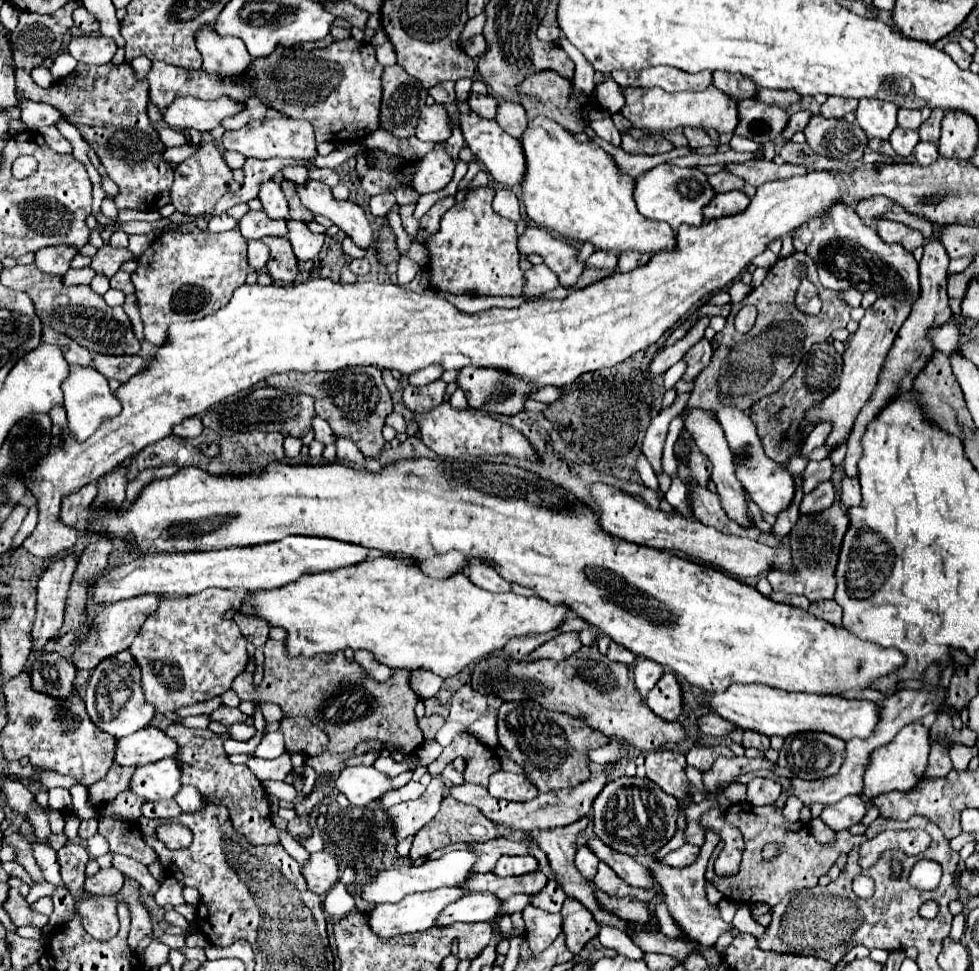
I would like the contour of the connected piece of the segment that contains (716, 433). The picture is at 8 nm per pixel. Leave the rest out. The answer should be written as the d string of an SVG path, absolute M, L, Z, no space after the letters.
M687 408L683 414L683 420L685 420L685 428L697 442L699 452L711 462L711 480L717 484L717 492L721 496L721 504L723 504L727 516L741 526L751 526L751 522L747 520L747 502L743 496L743 486L735 476L733 454L729 454L729 446L725 442L725 434L723 434L719 420L715 418L715 414L711 410L703 410L703 408Z

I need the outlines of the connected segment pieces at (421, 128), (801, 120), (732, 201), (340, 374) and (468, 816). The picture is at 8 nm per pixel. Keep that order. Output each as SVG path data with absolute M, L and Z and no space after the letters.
M441 104L425 106L421 110L415 136L423 142L445 142L451 136L447 110Z
M799 110L797 114L793 114L793 116L791 116L791 120L789 120L789 124L787 124L787 128L783 130L783 138L785 138L785 140L789 140L795 132L805 130L805 126L807 126L809 118L811 118L811 112L809 112L809 110Z
M723 192L711 198L711 202L703 208L703 214L707 220L713 220L713 218L737 214L739 210L745 210L745 206L749 206L749 198L745 192Z
M351 366L337 372L309 372L309 374L277 374L269 378L271 386L309 394L315 398L315 412L323 420L329 422L335 436L349 438L357 444L365 458L377 458L385 446L381 436L381 428L385 424L385 416L393 410L391 394L383 384L381 372L375 366Z
M445 796L437 816L415 834L409 856L411 858L421 858L421 856L431 854L433 850L445 848L445 846L449 846L453 842L487 842L487 840L493 840L493 838L507 838L507 840L523 842L523 840L527 840L527 834L521 832L521 830L515 830L515 828L507 828L503 824L495 824L495 822L487 820L481 814L481 810L477 810L475 806L461 804L453 796Z

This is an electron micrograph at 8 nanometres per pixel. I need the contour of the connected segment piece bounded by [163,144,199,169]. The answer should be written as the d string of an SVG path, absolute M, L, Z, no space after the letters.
M184 144L179 147L167 148L163 153L163 158L175 169L178 166L178 163L183 162L184 160L195 154L198 148L199 146L191 146L189 144Z

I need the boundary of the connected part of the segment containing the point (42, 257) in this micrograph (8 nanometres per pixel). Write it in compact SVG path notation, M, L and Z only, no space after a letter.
M51 246L35 252L35 266L49 276L63 276L69 270L71 258L77 254L73 246Z

